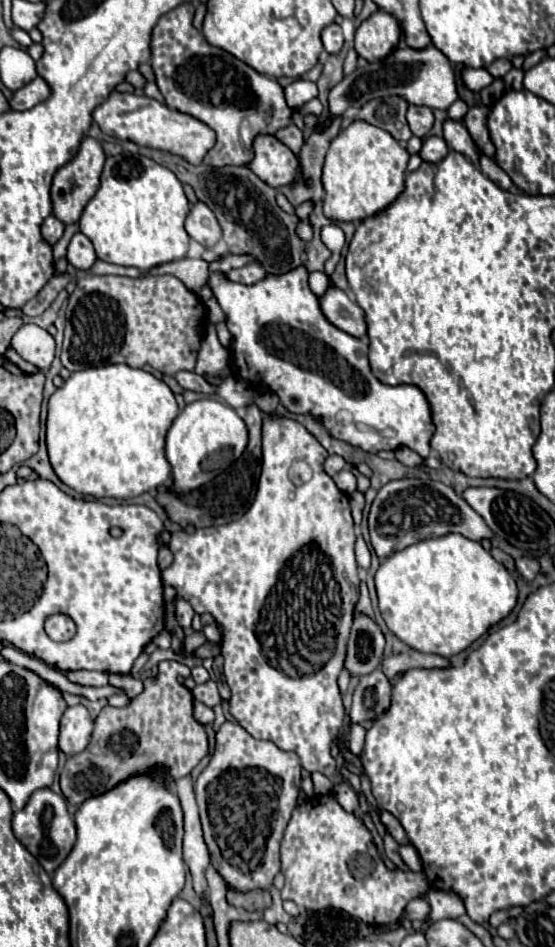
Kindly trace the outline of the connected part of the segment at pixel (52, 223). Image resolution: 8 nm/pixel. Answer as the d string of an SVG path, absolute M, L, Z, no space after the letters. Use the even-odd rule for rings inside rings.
M54 214L48 216L44 220L44 224L42 224L42 236L44 236L44 240L48 244L56 244L62 238L62 234L64 234L64 226L66 224L62 220L58 220Z

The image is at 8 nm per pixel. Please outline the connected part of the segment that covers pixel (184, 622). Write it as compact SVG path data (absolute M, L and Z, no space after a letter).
M176 598L176 618L178 618L178 624L180 624L182 628L190 628L192 618L194 618L194 608L190 606L188 600Z

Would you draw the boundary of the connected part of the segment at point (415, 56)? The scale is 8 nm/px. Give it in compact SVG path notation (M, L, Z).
M406 44L402 46L404 48L396 48L384 60L366 64L364 68L348 74L340 84L336 84L328 96L332 114L344 114L348 106L362 106L372 98L392 96L392 94L398 94L416 106L428 106L428 108L447 111L458 100L454 70L450 60L446 60L446 56L438 52L434 46L426 46L418 50Z

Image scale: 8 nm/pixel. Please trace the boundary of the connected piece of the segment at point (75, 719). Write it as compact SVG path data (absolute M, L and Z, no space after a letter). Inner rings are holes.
M72 706L60 720L60 750L66 756L78 754L88 746L92 734L92 718L84 706Z

